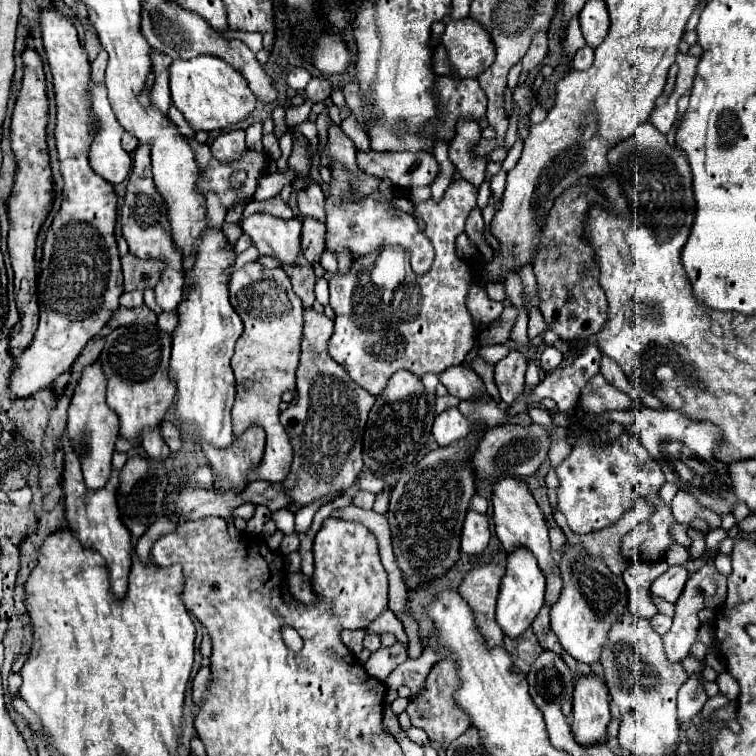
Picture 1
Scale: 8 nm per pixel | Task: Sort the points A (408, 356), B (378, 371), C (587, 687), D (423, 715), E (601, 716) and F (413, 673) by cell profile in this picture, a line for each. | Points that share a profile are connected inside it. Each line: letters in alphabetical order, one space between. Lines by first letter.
A B
C E
D
F

